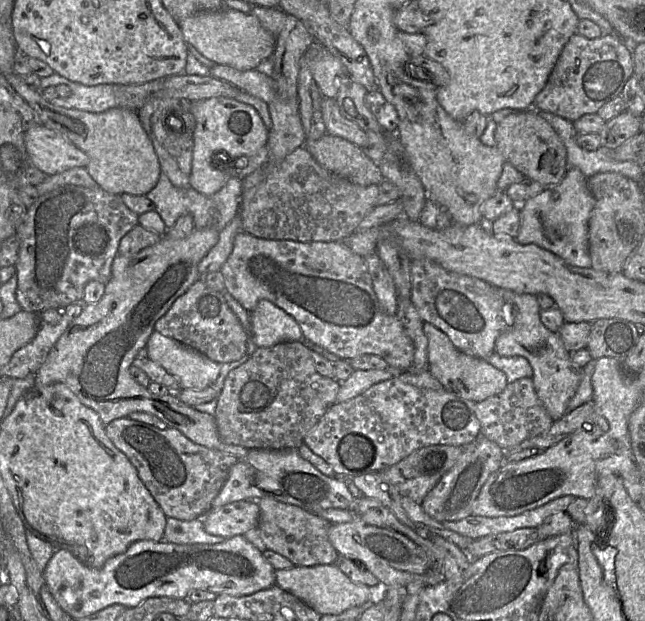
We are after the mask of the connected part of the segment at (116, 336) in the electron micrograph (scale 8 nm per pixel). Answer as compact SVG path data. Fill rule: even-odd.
M206 228L206 229L194 229L190 235L186 238L172 240L166 237L161 237L161 240L154 245L143 249L142 251L133 254L133 255L117 255L112 264L111 275L109 279L105 282L105 291L102 298L93 304L82 304L82 311L66 328L64 333L55 343L55 345L50 350L45 362L35 373L35 387L43 387L55 383L62 383L70 388L75 395L79 398L81 403L85 406L93 409L98 413L102 423L106 426L114 420L119 418L128 417L133 412L144 411L150 414L157 416L162 420L169 428L175 428L179 430L183 435L185 435L192 442L205 446L210 449L219 450L219 445L221 443L221 438L217 429L217 424L213 415L208 413L201 412L195 407L189 406L183 403L177 396L177 394L169 393L164 395L156 395L151 393L147 387L141 386L138 384L130 374L130 367L132 366L135 358L137 357L138 352L146 347L149 337L154 332L154 326L158 319L160 319L166 312L171 308L172 304L177 298L182 296L198 279L200 279L200 274L198 271L198 264L200 261L207 255L212 247L218 242L219 234L221 231L216 230L215 228Z

